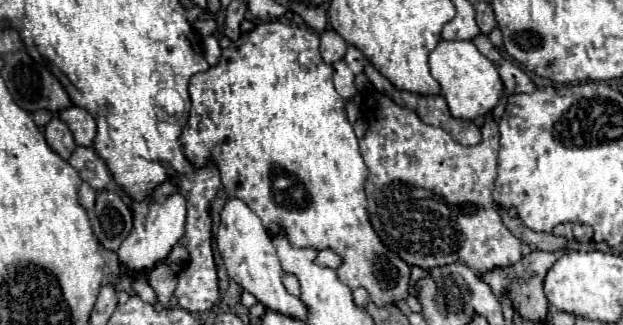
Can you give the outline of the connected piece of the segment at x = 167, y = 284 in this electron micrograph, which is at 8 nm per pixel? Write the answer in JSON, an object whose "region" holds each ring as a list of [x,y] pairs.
{"region":[[[158,262],[152,270],[150,270],[150,286],[156,290],[156,296],[160,300],[160,304],[164,308],[170,306],[170,298],[178,286],[178,278],[176,274],[170,270],[170,266],[166,262]]]}

